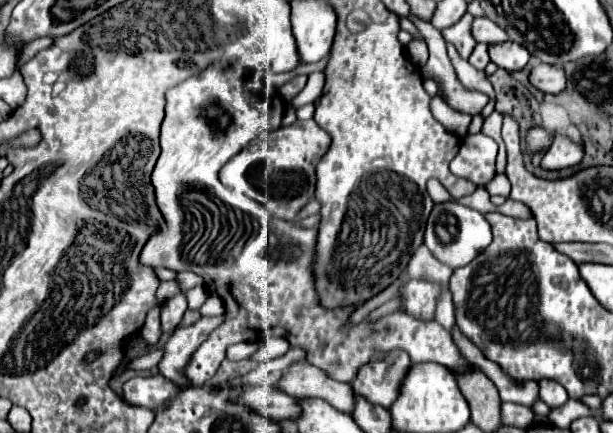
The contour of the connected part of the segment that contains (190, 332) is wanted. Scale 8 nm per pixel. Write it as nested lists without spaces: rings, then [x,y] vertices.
[[[225,314],[220,317],[200,317],[194,325],[188,325],[188,327],[178,327],[166,347],[164,347],[164,357],[158,365],[160,373],[174,381],[176,385],[188,385],[188,381],[180,375],[180,369],[188,363],[190,355],[198,349],[198,345],[202,341],[206,341],[206,337],[216,329],[220,327],[222,323],[226,321]]]

